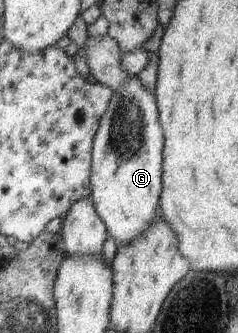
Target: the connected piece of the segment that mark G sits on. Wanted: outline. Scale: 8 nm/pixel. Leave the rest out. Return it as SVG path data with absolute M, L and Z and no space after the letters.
M137 77L123 82L125 86L113 92L113 98L107 106L99 122L99 130L92 146L92 168L90 176L91 196L95 210L109 236L117 246L125 246L135 242L145 230L151 230L157 218L161 218L159 200L163 190L163 158L161 152L164 146L162 129L159 124L157 104L152 92L147 92Z

